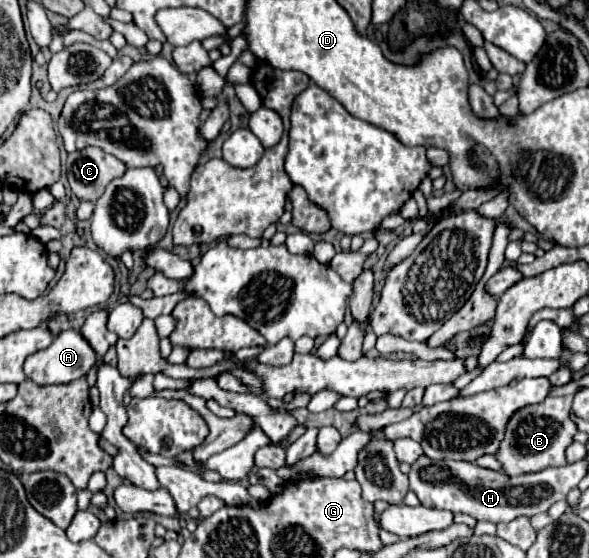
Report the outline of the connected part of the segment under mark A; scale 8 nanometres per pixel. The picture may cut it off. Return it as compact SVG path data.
M64 330L54 338L54 342L48 348L38 350L26 358L24 374L40 386L44 386L44 384L66 384L66 382L72 382L72 380L84 376L94 364L96 364L96 352L86 342L86 338L76 330Z

